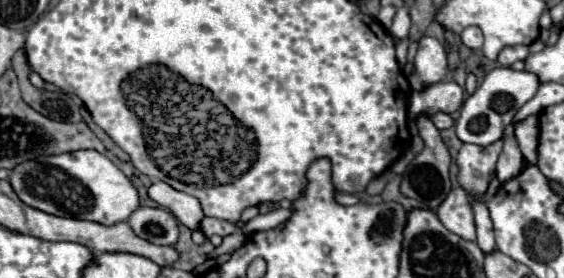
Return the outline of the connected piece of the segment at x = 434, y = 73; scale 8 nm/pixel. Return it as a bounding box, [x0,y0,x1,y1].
[409,35,453,91]

